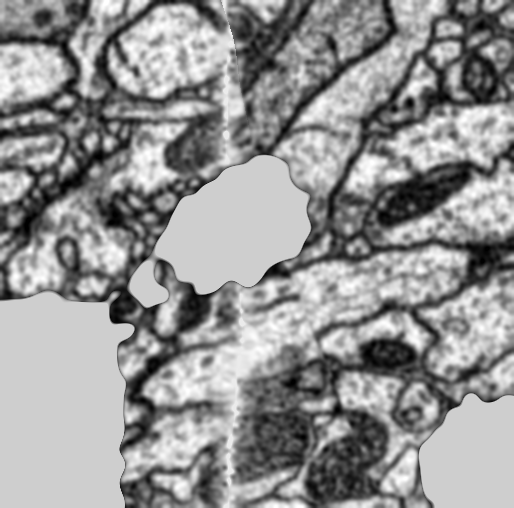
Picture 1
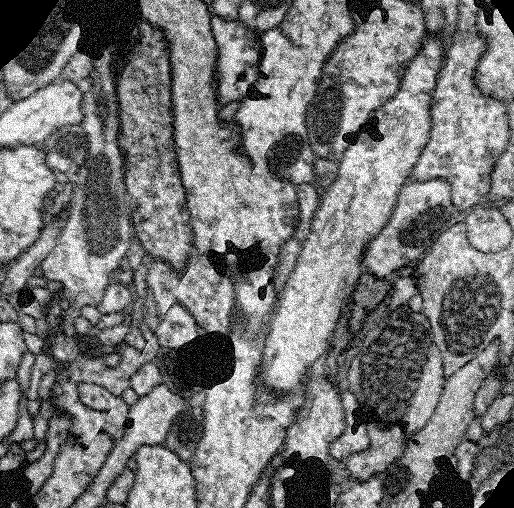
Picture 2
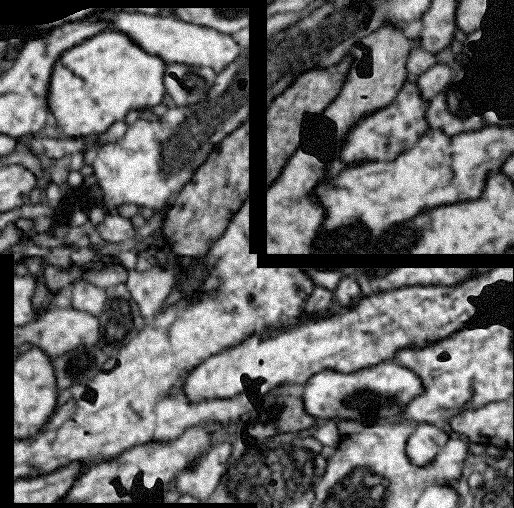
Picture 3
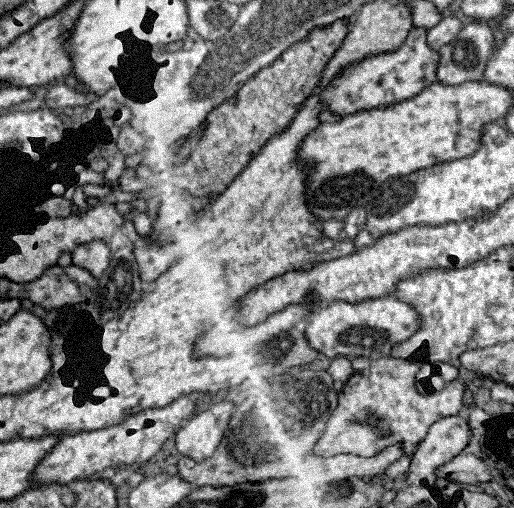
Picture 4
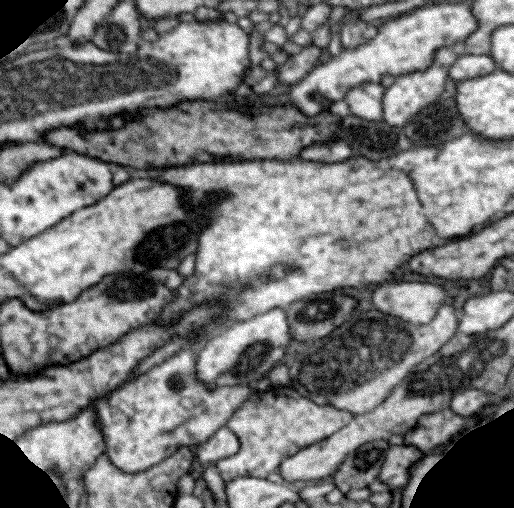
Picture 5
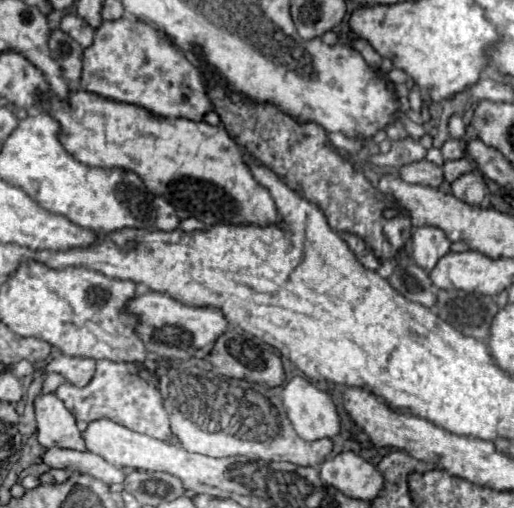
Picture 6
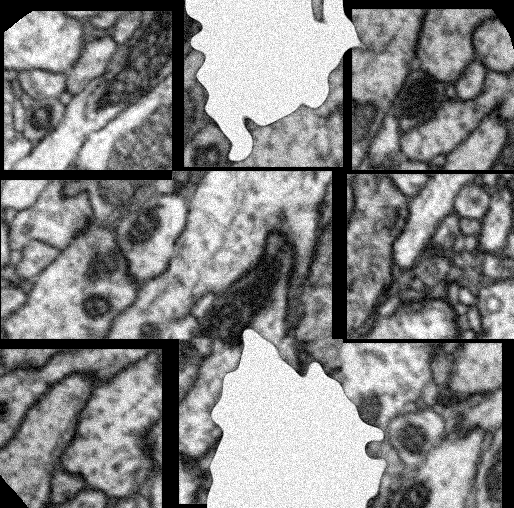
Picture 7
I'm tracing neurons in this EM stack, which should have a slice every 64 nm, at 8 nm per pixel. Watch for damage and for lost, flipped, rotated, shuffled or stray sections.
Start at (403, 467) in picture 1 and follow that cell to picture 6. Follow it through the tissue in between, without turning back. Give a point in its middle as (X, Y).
(55, 427)

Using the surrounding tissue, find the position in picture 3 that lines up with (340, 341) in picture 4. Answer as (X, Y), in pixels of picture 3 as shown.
(332, 405)

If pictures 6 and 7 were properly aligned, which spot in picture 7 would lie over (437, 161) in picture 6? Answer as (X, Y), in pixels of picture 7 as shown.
(457, 242)

